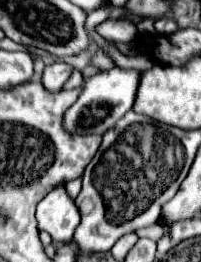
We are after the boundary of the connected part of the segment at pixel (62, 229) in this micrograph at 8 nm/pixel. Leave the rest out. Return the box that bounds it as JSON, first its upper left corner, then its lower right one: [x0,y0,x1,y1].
[36,187,80,241]

